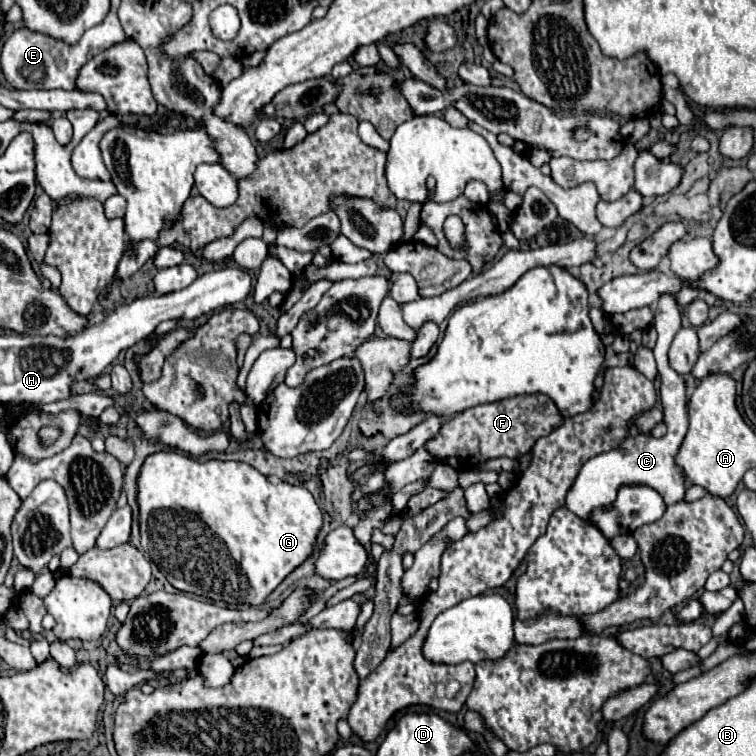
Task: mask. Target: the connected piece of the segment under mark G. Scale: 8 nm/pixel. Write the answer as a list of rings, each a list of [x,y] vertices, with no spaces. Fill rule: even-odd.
[[[154,452],[146,456],[140,474],[138,474],[138,508],[140,508],[140,544],[144,554],[160,568],[160,572],[166,576],[166,580],[176,588],[192,594],[200,594],[206,598],[212,598],[214,602],[226,602],[226,604],[250,604],[260,606],[268,594],[296,568],[300,566],[312,552],[312,546],[316,542],[316,534],[322,528],[322,512],[318,510],[318,504],[314,502],[312,494],[302,488],[288,482],[272,484],[266,480],[264,474],[260,474],[256,468],[252,468],[246,462],[232,462],[232,460],[194,460],[190,456],[184,456],[180,452]]]

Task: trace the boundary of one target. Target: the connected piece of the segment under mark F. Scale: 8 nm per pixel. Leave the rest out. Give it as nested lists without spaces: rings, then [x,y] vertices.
[[[544,394],[534,396],[514,396],[508,400],[480,404],[474,408],[456,414],[454,418],[446,420],[432,440],[424,444],[426,452],[432,454],[438,462],[452,466],[456,472],[472,470],[474,466],[484,464],[490,458],[512,458],[518,460],[522,454],[530,452],[534,442],[558,426],[562,426],[564,418],[552,398]]]

